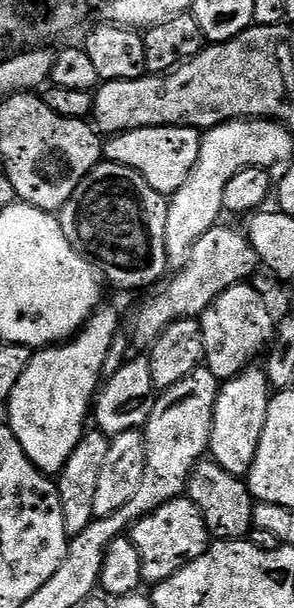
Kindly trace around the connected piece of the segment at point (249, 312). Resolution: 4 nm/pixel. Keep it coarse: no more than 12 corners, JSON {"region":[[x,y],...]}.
{"region":[[234,284],[200,323],[204,366],[231,380],[269,349],[276,316]]}

